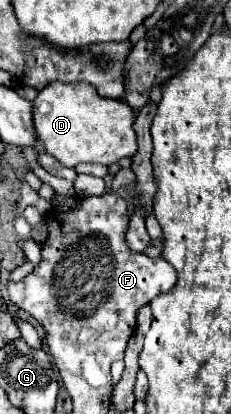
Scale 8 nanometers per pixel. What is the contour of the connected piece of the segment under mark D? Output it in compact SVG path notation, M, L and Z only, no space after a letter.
M51 82L39 90L37 98L33 100L33 126L37 132L37 142L47 154L69 168L75 168L81 162L97 162L109 166L119 158L131 158L137 152L133 118L135 110L129 110L125 102L101 98L97 90L85 82Z

